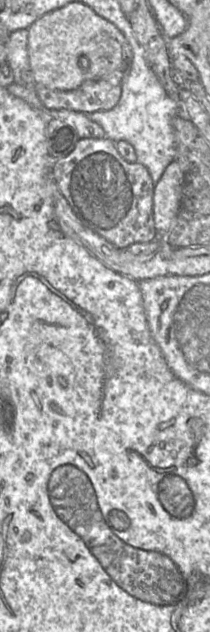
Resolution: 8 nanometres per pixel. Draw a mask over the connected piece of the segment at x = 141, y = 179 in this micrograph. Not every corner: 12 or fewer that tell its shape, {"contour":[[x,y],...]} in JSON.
{"contour":[[115,143],[52,166],[73,213],[119,248],[158,239],[154,183]]}

